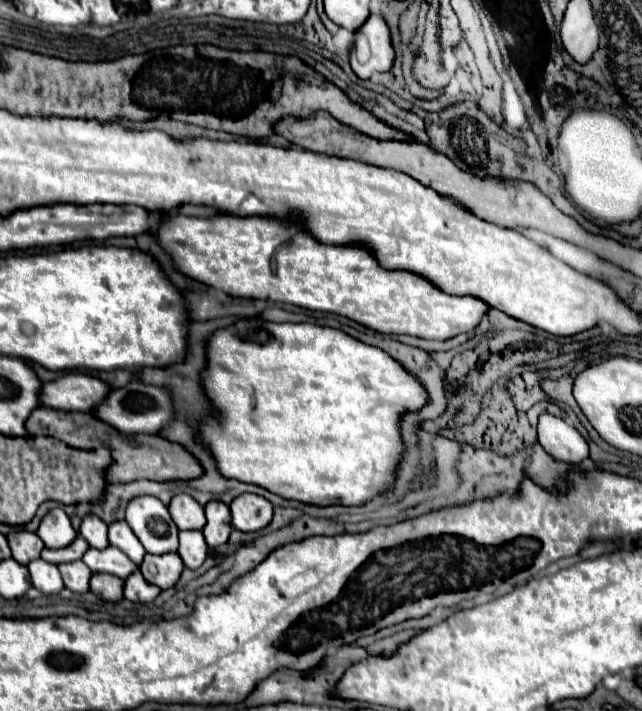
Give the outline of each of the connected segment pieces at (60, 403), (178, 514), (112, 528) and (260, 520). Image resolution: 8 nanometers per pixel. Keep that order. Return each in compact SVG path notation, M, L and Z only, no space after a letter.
M63 374L53 382L43 382L39 404L63 412L89 412L109 392L109 386L89 374Z
M175 494L169 502L169 514L179 530L203 530L205 512L203 506L189 494Z
M123 520L109 524L109 544L117 546L121 552L125 552L137 566L141 564L141 560L145 556L145 548L137 540L137 536L129 528L129 524Z
M253 494L237 496L229 504L229 510L231 510L233 526L241 532L261 530L271 522L271 516L273 516L271 502L267 502L261 496L253 496Z

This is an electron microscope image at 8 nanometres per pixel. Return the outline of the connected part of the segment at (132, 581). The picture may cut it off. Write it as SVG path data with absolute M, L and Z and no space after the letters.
M135 570L125 580L125 598L131 602L153 602L161 590L147 582L141 574L141 570Z

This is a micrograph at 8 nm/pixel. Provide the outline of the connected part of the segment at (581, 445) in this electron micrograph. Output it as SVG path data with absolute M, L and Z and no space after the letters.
M541 414L537 430L539 430L539 444L555 460L567 464L579 464L583 458L589 456L589 446L583 440L583 436L563 418Z

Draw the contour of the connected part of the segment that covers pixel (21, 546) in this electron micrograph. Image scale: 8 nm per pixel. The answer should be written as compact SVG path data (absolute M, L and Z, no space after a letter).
M11 532L7 534L13 558L21 564L29 564L31 560L37 560L41 550L45 548L45 544L41 542L41 538L35 532Z

